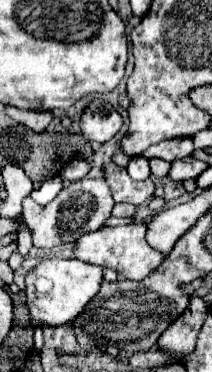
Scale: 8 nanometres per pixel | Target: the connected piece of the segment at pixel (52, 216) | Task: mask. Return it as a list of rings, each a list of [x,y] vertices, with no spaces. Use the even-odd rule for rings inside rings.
[[[84,178],[84,180],[78,180],[78,182],[64,186],[58,192],[58,196],[52,202],[48,202],[46,206],[36,204],[30,196],[24,198],[22,216],[28,222],[34,246],[52,248],[52,246],[60,246],[62,242],[66,242],[66,236],[64,236],[66,230],[62,230],[62,228],[70,228],[72,232],[76,232],[80,228],[80,236],[102,228],[106,224],[106,220],[112,216],[114,204],[116,202],[112,200],[110,188],[104,178]]]

